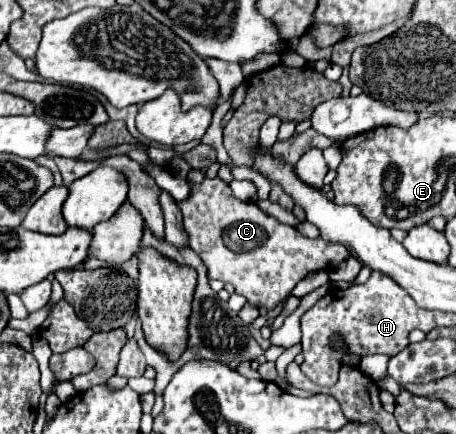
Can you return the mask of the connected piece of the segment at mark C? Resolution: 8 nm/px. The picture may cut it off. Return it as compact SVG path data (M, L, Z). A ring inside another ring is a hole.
M204 176L200 184L190 180L188 184L190 196L178 202L184 214L188 246L202 258L210 278L232 284L254 308L264 306L274 310L308 272L330 272L350 258L350 252L342 244L304 238L292 226L280 224L276 218L264 214L256 204L234 198L230 186L220 178Z

